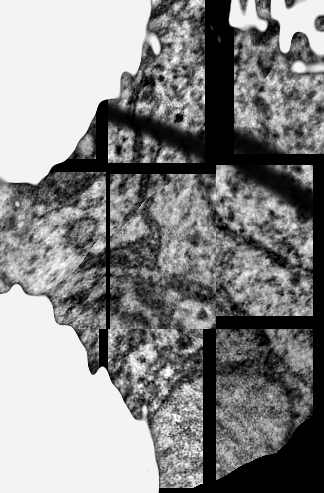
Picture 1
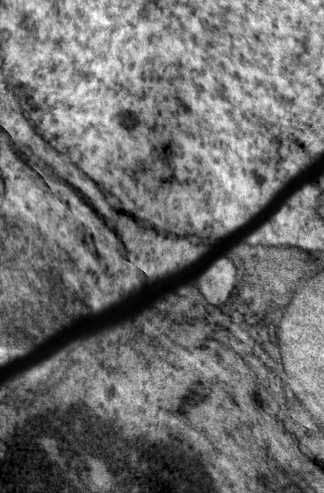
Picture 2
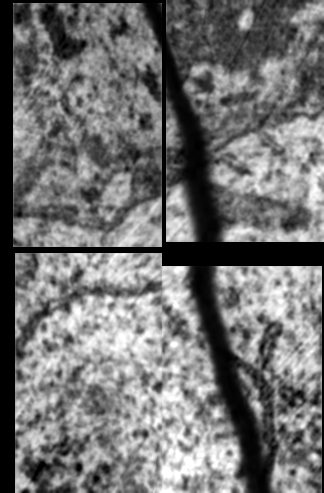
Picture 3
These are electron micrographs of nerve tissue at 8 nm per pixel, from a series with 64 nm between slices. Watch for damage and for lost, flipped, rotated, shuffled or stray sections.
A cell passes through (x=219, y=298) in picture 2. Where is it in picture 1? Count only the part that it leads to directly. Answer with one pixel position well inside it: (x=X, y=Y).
(x=190, y=320)

